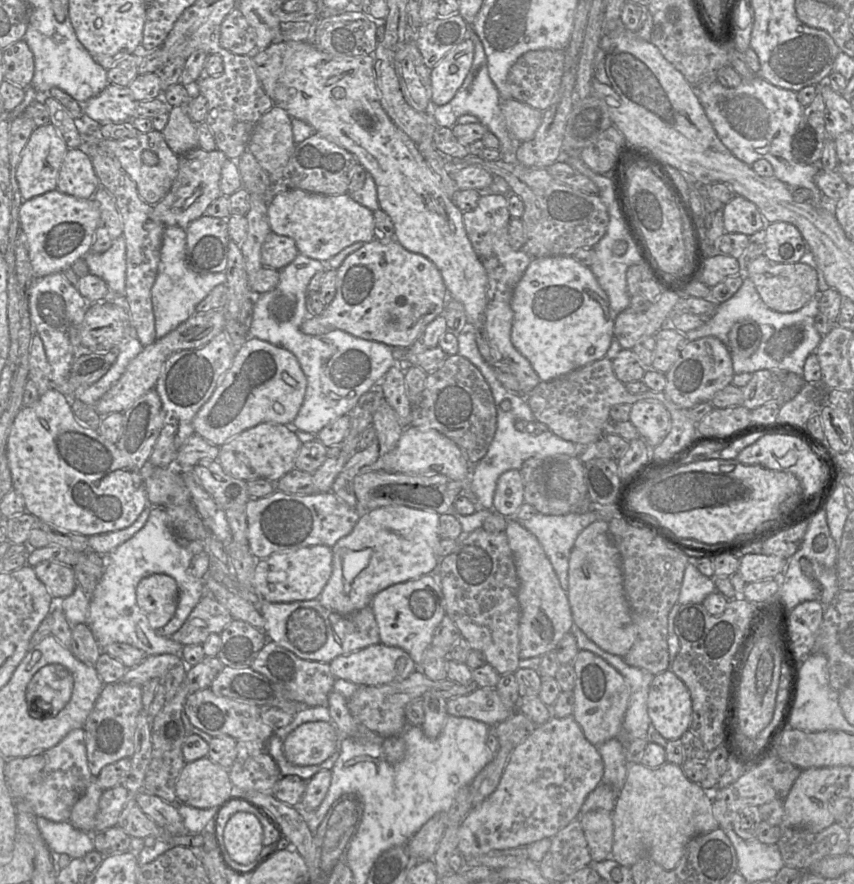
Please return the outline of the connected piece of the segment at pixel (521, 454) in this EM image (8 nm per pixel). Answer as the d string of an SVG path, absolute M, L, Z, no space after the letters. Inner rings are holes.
M461 331L461 333L457 337L458 337L458 345L459 345L459 350L457 354L467 358L472 364L474 364L481 371L482 375L484 376L485 380L489 384L490 389L492 391L492 395L495 401L495 406L497 411L497 428L494 438L488 448L486 455L477 464L473 465L470 475L470 488L472 492L475 494L480 507L490 510L493 509L493 500L494 500L494 493L497 485L497 480L504 472L511 469L520 470L523 462L532 457L542 458L542 459L553 459L555 457L560 457L560 456L577 457L577 448L575 443L560 438L550 430L547 430L540 434L530 434L523 431L517 431L514 427L514 424L517 421L527 421L527 422L532 422L534 424L535 422L538 422L540 424L543 423L539 422L533 415L527 403L526 396L522 395L521 393L513 393L507 390L499 382L499 380L496 378L494 374L493 368L485 362L481 353L479 352L474 333L471 331ZM504 400L510 401L512 405L510 411L506 412L502 410L501 403Z

